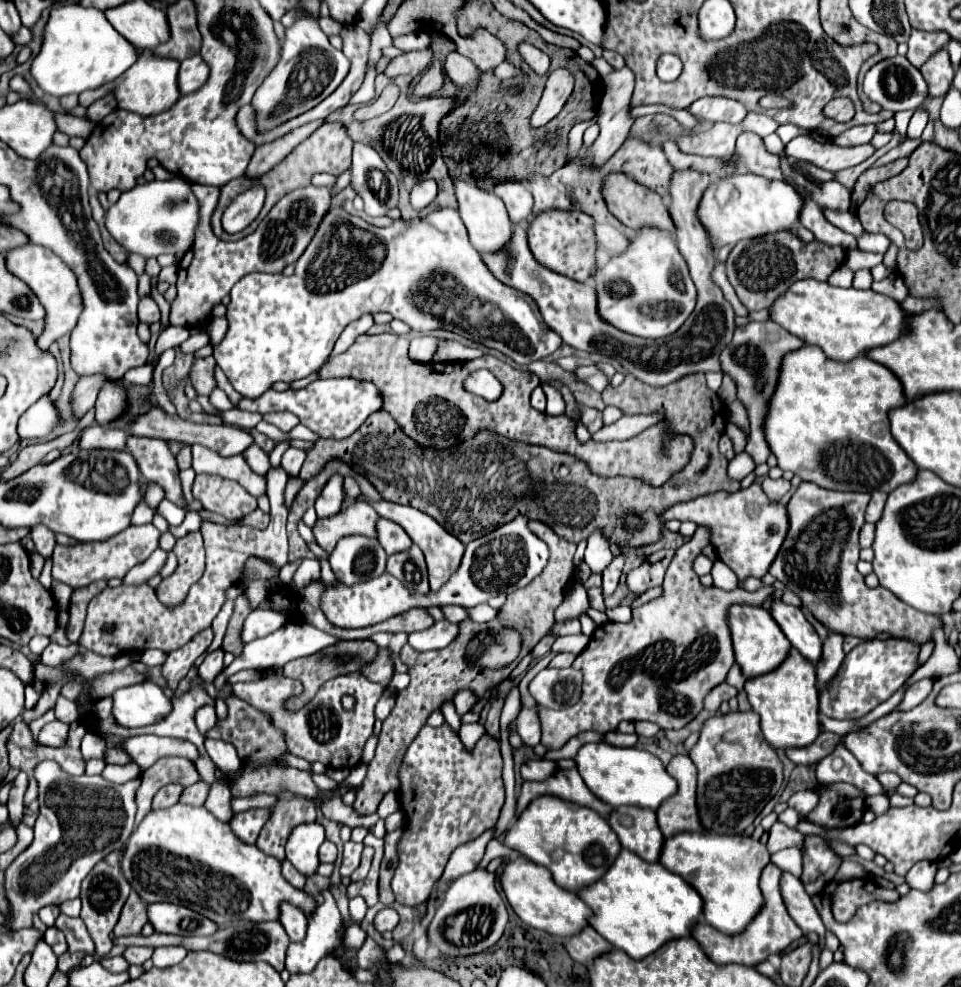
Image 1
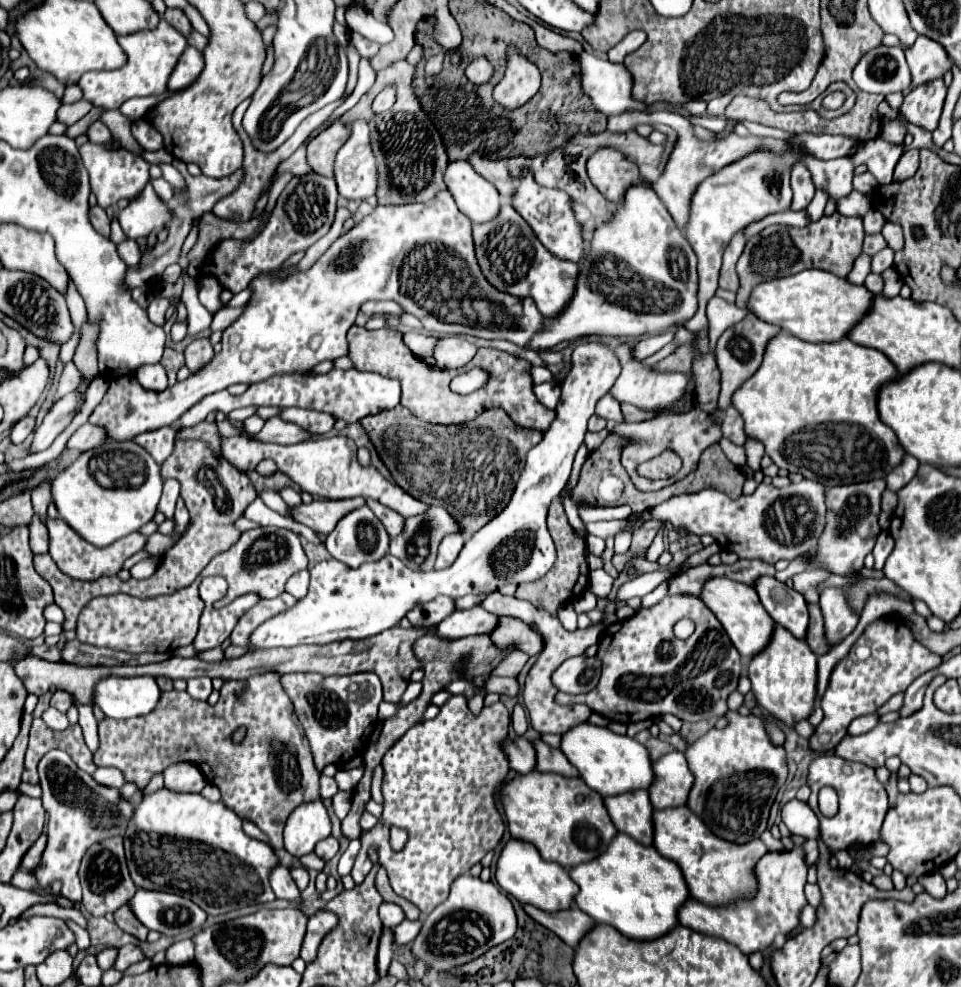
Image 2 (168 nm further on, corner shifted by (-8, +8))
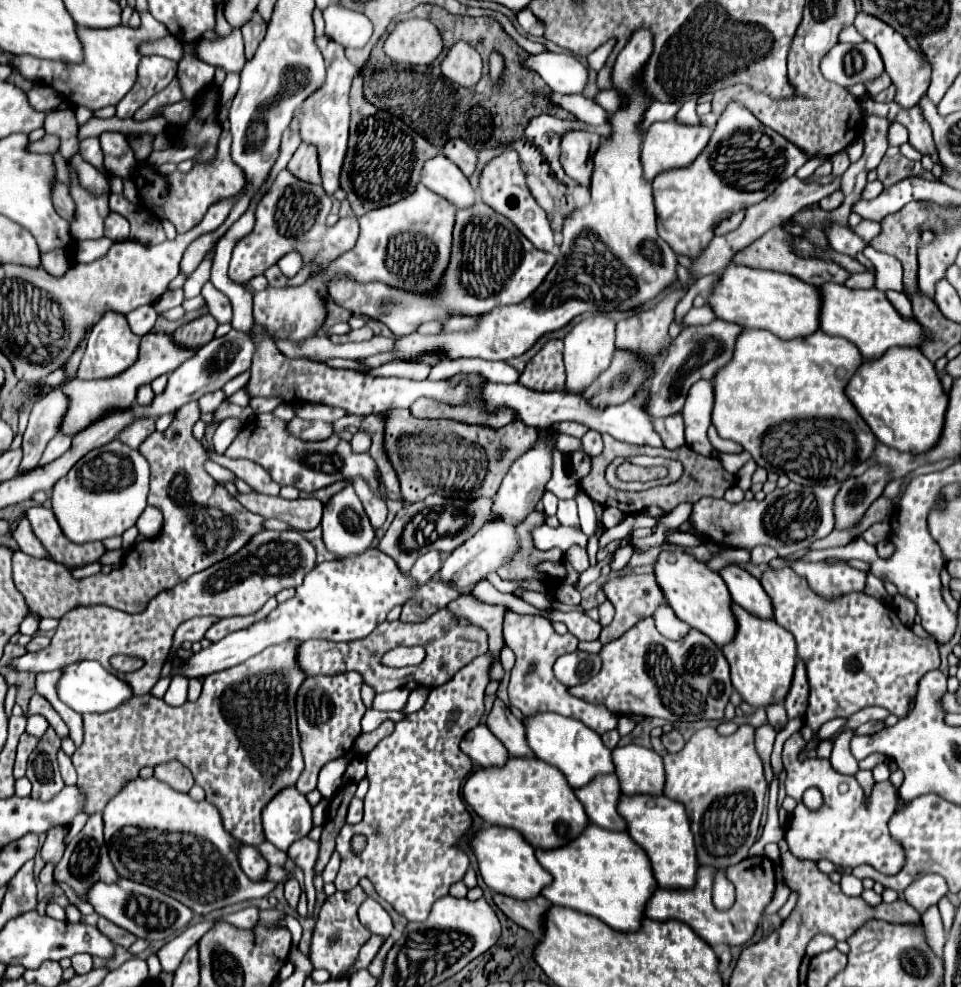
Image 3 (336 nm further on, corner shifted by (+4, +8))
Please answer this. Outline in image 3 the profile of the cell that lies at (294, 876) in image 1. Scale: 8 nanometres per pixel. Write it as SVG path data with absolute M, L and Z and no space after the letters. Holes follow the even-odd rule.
M293 878L293 880L287 880L287 882L285 882L285 898L287 898L287 902L289 902L293 908L297 908L299 896L301 896L301 886L299 886L299 882L297 882L295 878Z

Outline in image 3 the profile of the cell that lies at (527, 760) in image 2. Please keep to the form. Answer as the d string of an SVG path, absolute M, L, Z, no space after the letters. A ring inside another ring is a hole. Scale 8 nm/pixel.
M479 724L465 734L465 738L461 740L461 750L477 766L483 768L505 766L505 762L509 760L507 748L503 746L503 742L499 742L499 738L495 738L495 734L491 734L491 730L487 730L485 724Z

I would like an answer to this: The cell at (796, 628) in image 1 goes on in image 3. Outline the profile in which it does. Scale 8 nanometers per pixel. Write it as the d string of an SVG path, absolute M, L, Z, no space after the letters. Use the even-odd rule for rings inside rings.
M727 566L719 574L723 576L735 604L759 618L775 618L773 602L755 576L751 576L747 570L739 566Z

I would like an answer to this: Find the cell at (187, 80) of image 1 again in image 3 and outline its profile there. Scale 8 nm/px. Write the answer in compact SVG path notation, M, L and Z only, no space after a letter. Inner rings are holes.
M147 56L139 64L139 78L133 90L115 108L119 118L133 118L135 110L143 106L159 90L167 88L177 74L177 62L165 56Z

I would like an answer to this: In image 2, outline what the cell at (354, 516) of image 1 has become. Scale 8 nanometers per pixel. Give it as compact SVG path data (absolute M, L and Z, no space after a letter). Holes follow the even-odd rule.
M363 498L313 500L311 504L291 506L289 514L295 522L305 524L319 534L329 534L335 528L335 524L339 522L339 518L343 518L343 514L347 514L347 512L363 506L363 504L365 504Z

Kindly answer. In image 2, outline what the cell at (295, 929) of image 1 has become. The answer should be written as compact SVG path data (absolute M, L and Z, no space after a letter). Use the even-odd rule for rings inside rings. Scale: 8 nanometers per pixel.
M277 864L277 866L271 870L271 874L269 874L269 882L271 882L271 888L273 888L273 892L277 894L277 898L285 898L285 900L297 902L297 904L301 902L299 890L297 890L297 886L295 886L295 882L293 882L291 872L289 872L287 866Z

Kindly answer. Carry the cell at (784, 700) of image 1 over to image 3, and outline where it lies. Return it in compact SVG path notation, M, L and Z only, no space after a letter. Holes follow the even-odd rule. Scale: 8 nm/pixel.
M733 604L735 618L737 618L737 636L731 644L723 646L723 654L729 660L731 666L731 682L733 688L741 694L741 698L755 706L755 708L767 708L771 704L783 702L789 694L793 672L795 672L795 638L779 626L775 620L761 620L743 610L741 606Z

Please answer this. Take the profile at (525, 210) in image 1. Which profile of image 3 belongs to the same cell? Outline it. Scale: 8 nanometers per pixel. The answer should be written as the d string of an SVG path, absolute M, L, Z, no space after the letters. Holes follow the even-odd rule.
M461 138L447 142L447 146L443 148L443 154L445 154L449 160L453 160L453 162L461 168L461 172L463 172L465 176L471 176L471 174L477 170L477 154L475 154L475 150L473 150L467 142L463 142Z

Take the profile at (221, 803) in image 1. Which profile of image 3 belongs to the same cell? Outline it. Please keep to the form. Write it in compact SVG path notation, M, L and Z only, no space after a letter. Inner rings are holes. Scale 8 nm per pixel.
M263 842L259 846L259 852L263 854L263 858L269 862L269 864L277 864L277 866L283 866L289 858L287 858L287 852L281 852L277 850L275 846L271 846L271 842Z

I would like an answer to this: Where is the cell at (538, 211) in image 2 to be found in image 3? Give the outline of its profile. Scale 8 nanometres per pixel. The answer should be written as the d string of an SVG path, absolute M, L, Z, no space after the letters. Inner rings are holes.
M515 150L503 152L501 156L493 158L485 166L485 170L481 174L481 198L483 198L483 202L487 206L491 206L493 210L497 210L505 218L509 218L521 230L521 234L527 236L527 240L535 248L545 250L545 252L551 252L555 248L555 232L553 232L553 228L549 224L547 212L533 198L533 194L531 194L531 190L527 186L525 174L519 168L519 156L517 156Z

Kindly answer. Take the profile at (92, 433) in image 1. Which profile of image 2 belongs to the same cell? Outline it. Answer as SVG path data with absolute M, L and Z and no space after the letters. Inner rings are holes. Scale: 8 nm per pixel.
M83 424L69 440L67 440L67 450L75 450L75 452L85 452L85 450L93 450L99 444L103 444L105 434L103 430L99 430L99 426L91 426L91 424Z

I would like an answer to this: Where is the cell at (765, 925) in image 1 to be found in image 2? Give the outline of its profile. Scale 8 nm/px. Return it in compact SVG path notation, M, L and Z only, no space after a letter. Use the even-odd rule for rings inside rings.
M793 836L793 842L797 844L795 850L767 852L755 864L753 872L757 878L757 892L753 898L743 898L729 906L707 906L695 898L687 898L687 902L679 908L679 924L715 938L723 938L737 946L743 954L771 946L777 934L793 932L799 926L799 912L807 904L803 894L803 886L807 884L807 866L801 850L805 838Z

